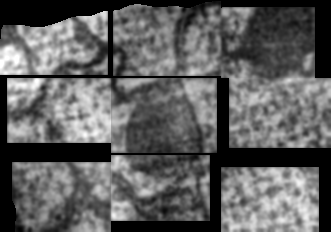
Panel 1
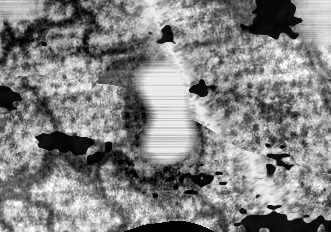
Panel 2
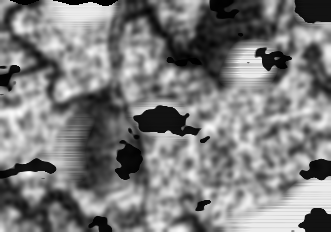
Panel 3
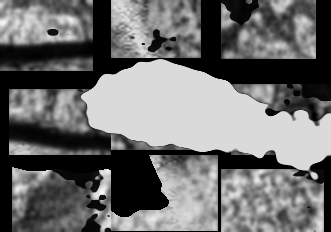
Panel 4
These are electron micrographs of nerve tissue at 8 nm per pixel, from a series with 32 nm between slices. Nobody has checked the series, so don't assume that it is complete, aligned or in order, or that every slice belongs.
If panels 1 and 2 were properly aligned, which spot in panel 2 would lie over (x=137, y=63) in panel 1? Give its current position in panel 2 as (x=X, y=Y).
(x=106, y=23)

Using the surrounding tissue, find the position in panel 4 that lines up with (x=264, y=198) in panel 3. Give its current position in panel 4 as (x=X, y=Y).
(x=262, y=208)

